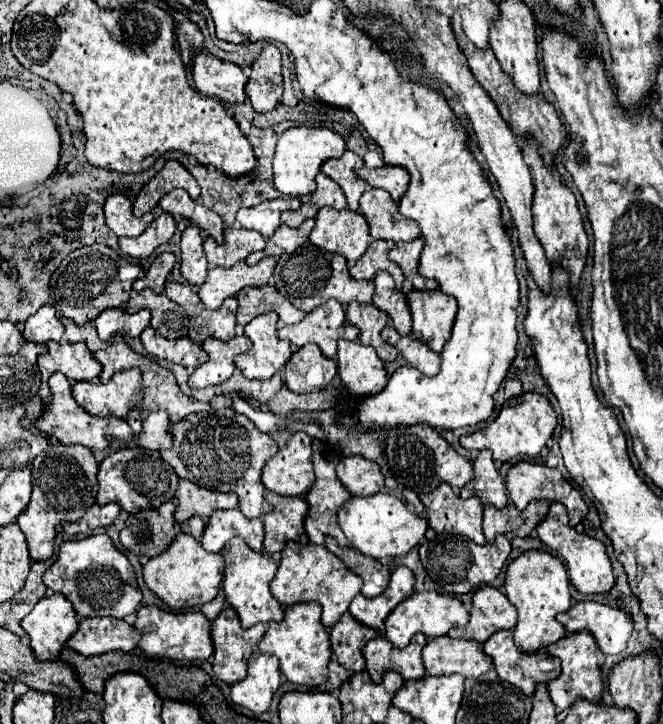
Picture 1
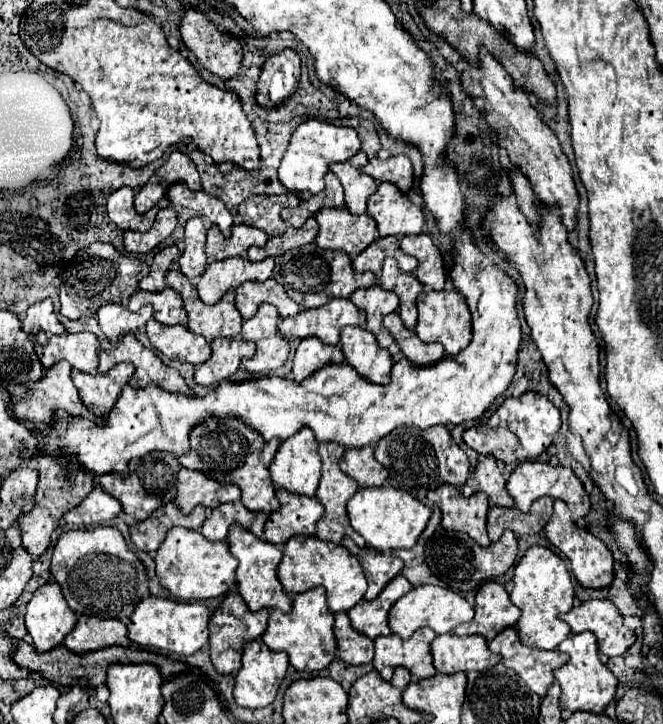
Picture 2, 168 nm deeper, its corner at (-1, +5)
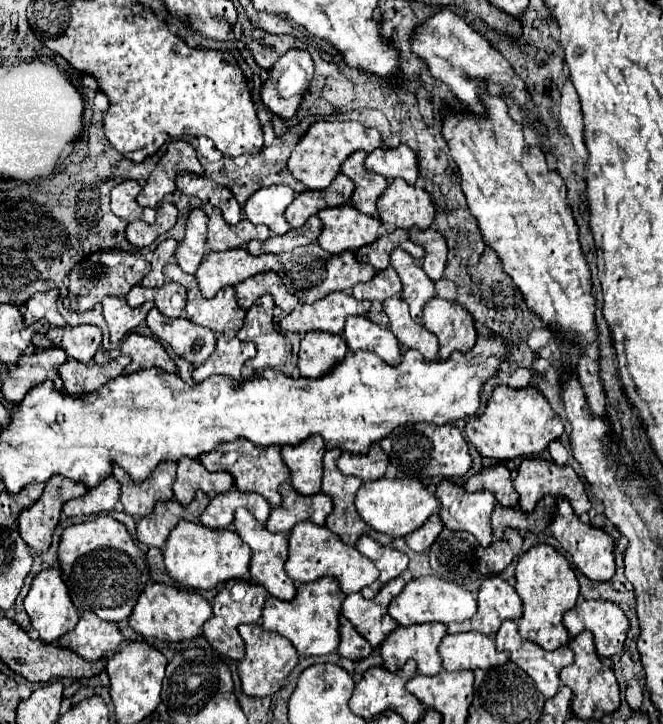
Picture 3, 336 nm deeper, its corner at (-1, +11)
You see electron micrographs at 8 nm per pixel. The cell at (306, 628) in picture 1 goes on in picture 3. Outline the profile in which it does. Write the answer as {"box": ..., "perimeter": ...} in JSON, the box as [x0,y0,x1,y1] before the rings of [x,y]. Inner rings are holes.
{"box":[261,578,345,656],"perimeter":[[[319,578],[315,582],[301,584],[291,602],[283,602],[273,596],[265,600],[261,628],[291,640],[301,656],[327,656],[339,644],[339,610],[343,600],[345,594],[339,590],[337,580],[333,578]]]}

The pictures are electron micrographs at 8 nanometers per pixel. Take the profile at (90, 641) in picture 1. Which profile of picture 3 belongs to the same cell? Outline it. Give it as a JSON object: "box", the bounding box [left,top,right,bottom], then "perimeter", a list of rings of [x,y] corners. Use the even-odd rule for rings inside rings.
{"box":[57,612,125,662],"perimeter":[[[83,612],[75,630],[63,634],[57,640],[59,646],[73,650],[89,662],[99,660],[107,652],[119,650],[123,642],[125,638],[119,632],[119,626],[115,622],[99,620],[93,612]]]}

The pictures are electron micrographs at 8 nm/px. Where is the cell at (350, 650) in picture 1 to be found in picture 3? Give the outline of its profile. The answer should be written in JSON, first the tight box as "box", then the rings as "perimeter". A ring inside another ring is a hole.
{"box":[337,616,373,660],"perimeter":[[[339,616],[339,636],[341,636],[341,644],[339,644],[337,652],[343,658],[359,660],[373,652],[373,646],[363,636],[359,636],[359,632],[353,628],[353,624],[349,624],[349,620],[345,616]]]}

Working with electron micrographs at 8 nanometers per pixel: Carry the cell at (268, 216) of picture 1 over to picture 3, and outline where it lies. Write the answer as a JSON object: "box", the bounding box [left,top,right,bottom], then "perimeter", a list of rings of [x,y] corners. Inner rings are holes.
{"box":[245,186,295,234],"perimeter":[[[267,186],[257,190],[245,202],[245,216],[253,224],[265,224],[273,234],[285,234],[291,230],[283,212],[293,202],[295,192],[289,186]]]}

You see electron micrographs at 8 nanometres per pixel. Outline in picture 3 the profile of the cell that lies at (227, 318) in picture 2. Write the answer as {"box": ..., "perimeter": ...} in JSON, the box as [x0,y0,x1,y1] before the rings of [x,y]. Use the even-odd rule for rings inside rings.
{"box":[163,264,243,334],"perimeter":[[[167,264],[163,274],[167,280],[177,282],[187,290],[185,312],[193,324],[211,328],[215,334],[237,332],[243,326],[243,308],[237,304],[235,290],[231,286],[219,290],[215,298],[207,300],[201,296],[195,276],[185,274],[177,264]]]}

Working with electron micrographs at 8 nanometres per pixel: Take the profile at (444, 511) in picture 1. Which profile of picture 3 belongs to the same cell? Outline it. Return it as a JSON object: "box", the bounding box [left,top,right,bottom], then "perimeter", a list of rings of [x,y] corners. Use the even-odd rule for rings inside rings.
{"box":[435,480,495,546],"perimeter":[[[451,480],[437,484],[435,498],[441,504],[439,516],[445,528],[471,532],[481,546],[493,542],[491,536],[491,512],[495,508],[493,492],[465,492]]]}

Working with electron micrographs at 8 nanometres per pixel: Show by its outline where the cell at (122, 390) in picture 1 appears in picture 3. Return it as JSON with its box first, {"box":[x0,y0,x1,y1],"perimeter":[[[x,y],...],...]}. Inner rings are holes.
{"box":[61,358,129,396],"perimeter":[[[117,358],[105,366],[99,364],[81,364],[77,360],[67,360],[61,368],[61,380],[67,388],[69,396],[81,396],[85,392],[95,392],[99,390],[103,384],[107,384],[109,380],[117,378],[119,374],[123,374],[125,366],[129,364],[129,358]]]}

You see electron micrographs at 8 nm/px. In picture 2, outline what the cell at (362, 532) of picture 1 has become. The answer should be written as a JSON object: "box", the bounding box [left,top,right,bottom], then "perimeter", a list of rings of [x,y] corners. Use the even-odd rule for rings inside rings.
{"box":[347,486,431,552],"perimeter":[[[379,486],[379,488],[359,488],[355,496],[347,502],[347,514],[351,526],[367,540],[367,544],[383,552],[397,548],[413,548],[431,518],[431,508],[421,500],[417,500],[405,488]]]}

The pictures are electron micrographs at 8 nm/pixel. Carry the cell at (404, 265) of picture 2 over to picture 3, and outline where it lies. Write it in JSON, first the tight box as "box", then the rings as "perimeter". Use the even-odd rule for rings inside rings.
{"box":[355,230,423,270],"perimeter":[[[395,230],[391,234],[385,234],[381,238],[377,238],[373,244],[367,244],[365,248],[359,248],[355,252],[355,256],[357,256],[359,262],[367,262],[367,264],[375,266],[377,270],[383,270],[383,268],[389,266],[389,254],[397,246],[399,248],[405,248],[417,260],[423,258],[423,248],[417,246],[417,244],[413,244],[409,240],[407,230]]]}

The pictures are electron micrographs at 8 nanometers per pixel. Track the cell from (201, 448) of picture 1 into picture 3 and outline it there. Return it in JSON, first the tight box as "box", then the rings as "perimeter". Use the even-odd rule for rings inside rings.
{"box":[197,438,289,508],"perimeter":[[[237,438],[231,442],[225,442],[217,446],[211,452],[205,452],[197,458],[209,472],[229,472],[235,478],[235,486],[239,492],[257,492],[261,494],[273,508],[281,504],[281,494],[279,486],[289,480],[289,470],[285,462],[281,460],[279,446],[269,446],[269,448],[257,448],[253,442],[245,438]]]}

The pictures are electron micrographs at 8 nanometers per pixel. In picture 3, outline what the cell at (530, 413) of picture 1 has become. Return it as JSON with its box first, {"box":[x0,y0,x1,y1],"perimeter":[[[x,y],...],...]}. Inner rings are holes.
{"box":[465,386,563,462],"perimeter":[[[497,386],[489,398],[485,412],[475,420],[467,422],[465,434],[481,456],[503,462],[543,452],[549,442],[557,440],[563,434],[563,424],[559,416],[551,410],[547,398],[535,386],[527,386],[521,390]]]}

